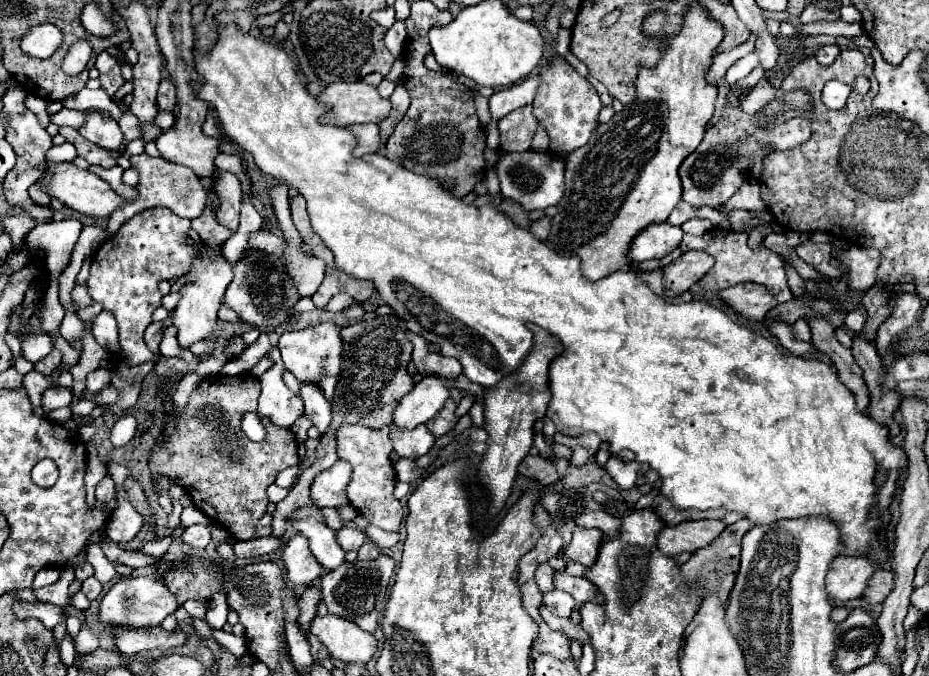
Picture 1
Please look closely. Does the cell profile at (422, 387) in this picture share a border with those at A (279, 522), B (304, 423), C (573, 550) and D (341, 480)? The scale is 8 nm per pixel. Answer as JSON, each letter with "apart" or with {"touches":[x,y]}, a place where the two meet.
{"A":{"touches":[398,403]},"B":"apart","C":"apart","D":"apart"}

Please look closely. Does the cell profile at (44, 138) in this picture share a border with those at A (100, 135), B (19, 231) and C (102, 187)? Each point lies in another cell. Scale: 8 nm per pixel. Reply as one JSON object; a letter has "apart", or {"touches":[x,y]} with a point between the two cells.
{"A":"apart","B":{"touches":[24,211]},"C":{"touches":[41,171]}}

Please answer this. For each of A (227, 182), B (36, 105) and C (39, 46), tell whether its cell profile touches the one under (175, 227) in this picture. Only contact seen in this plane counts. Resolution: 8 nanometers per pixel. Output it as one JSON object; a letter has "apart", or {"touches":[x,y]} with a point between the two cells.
{"A":"apart","B":"apart","C":"apart"}

